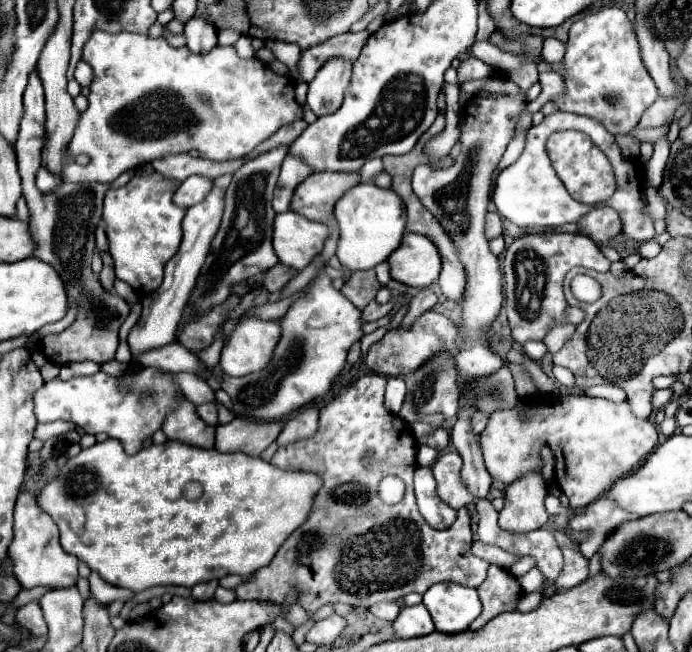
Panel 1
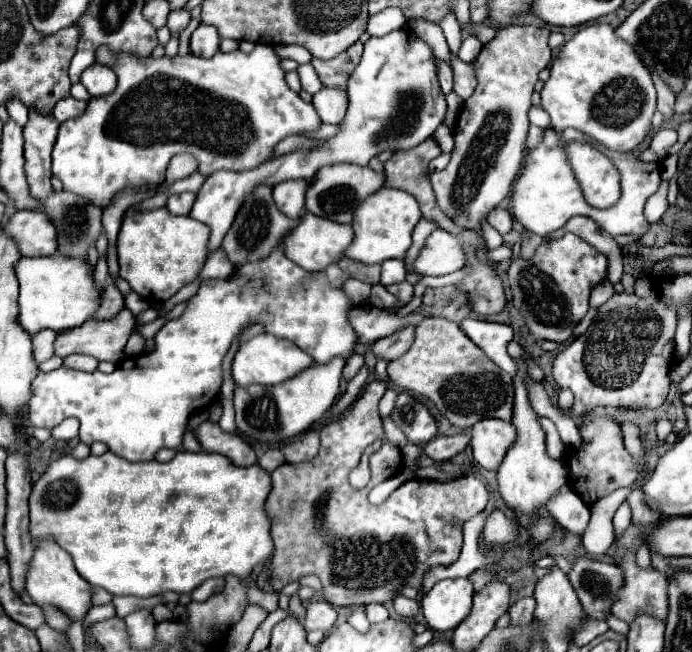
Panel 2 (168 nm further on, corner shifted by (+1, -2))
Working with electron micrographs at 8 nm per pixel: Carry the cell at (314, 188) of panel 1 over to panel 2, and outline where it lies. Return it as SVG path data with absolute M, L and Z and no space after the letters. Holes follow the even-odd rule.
M332 164L324 166L316 172L308 192L306 192L306 210L314 216L322 216L340 224L352 222L352 210L372 192L384 186L384 174L376 174L368 166L354 166L354 164Z

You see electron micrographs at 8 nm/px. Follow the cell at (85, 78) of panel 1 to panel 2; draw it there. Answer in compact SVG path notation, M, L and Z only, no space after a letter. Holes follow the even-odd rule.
M94 64L82 72L80 82L86 86L90 96L106 96L116 88L116 74L100 64Z

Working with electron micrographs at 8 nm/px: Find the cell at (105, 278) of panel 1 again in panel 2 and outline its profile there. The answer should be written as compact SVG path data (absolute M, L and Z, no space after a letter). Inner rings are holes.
M108 282L108 284L104 286L102 302L100 302L100 306L98 306L94 318L96 318L96 320L108 320L108 318L116 316L122 308L124 308L124 296L120 294L120 290L118 290L112 282Z

